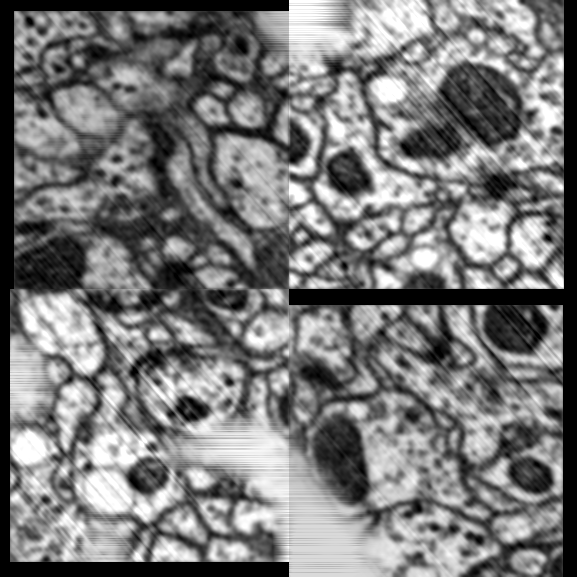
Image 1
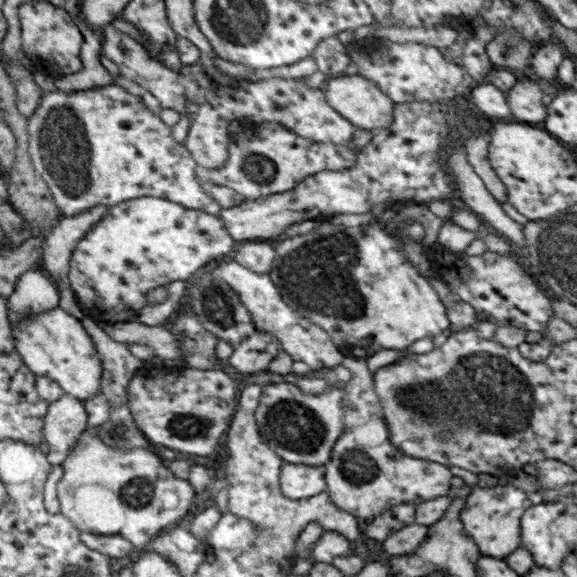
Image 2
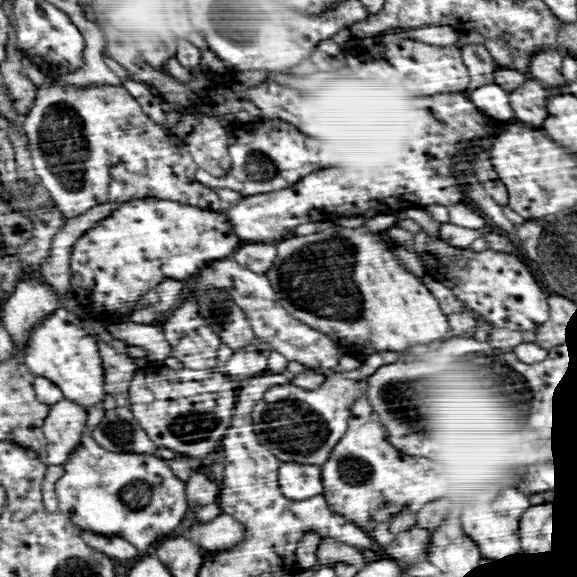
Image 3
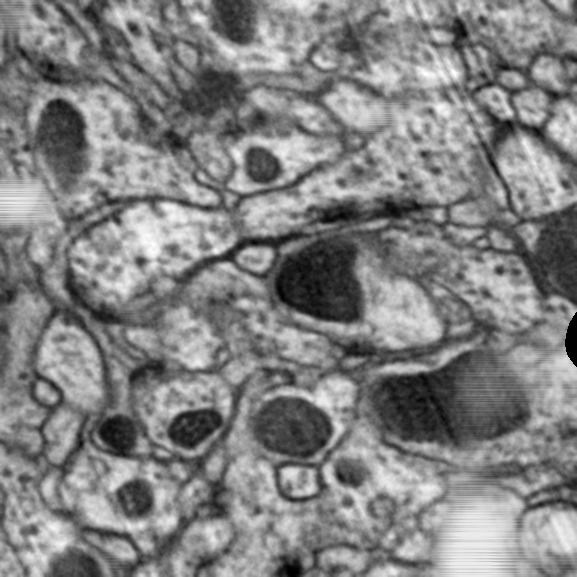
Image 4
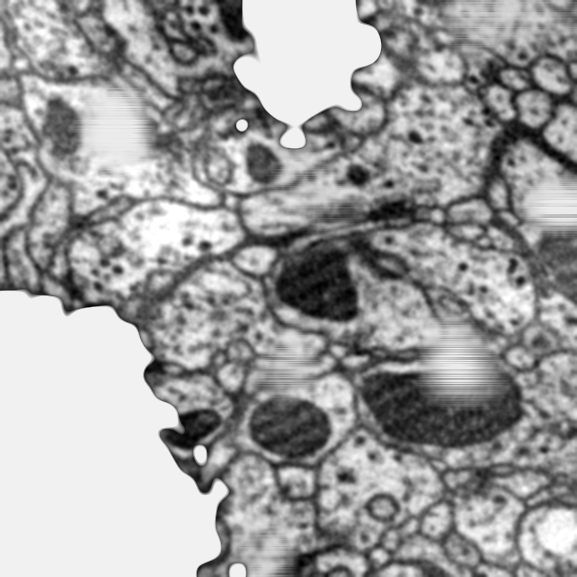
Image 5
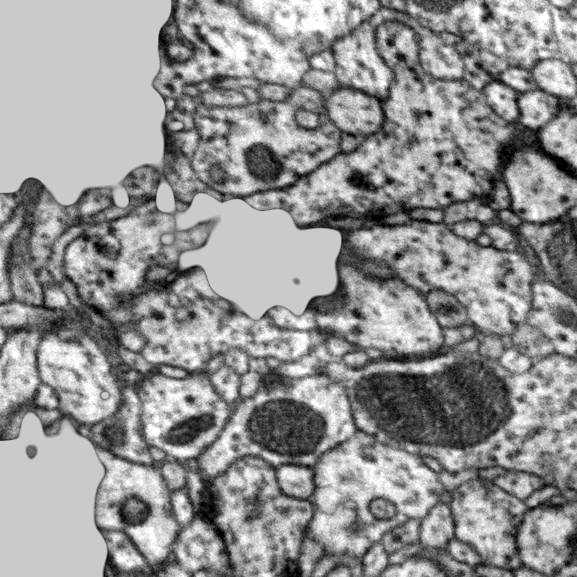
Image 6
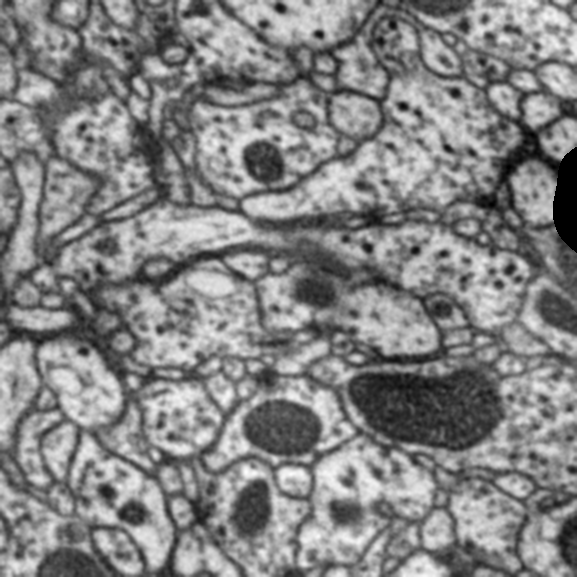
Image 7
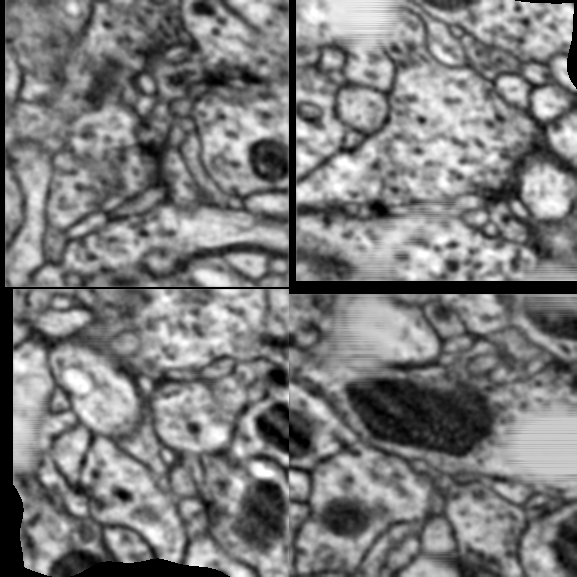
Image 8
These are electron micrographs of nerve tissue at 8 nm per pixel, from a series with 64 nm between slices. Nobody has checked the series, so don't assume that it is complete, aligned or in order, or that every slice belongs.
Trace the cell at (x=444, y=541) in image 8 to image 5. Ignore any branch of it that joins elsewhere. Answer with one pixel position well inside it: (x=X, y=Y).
(x=436, y=522)

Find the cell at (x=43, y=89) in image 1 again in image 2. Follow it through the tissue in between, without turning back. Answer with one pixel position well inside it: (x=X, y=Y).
(x=331, y=58)

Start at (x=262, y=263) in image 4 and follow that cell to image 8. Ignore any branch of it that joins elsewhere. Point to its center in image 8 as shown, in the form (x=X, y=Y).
(x=251, y=264)

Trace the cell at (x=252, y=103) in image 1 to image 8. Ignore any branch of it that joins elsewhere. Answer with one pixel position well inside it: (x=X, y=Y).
(x=547, y=103)

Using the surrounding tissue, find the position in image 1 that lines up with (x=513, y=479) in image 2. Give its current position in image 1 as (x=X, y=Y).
(x=499, y=190)

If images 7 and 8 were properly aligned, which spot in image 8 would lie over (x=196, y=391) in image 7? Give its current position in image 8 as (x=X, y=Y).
(x=209, y=391)

